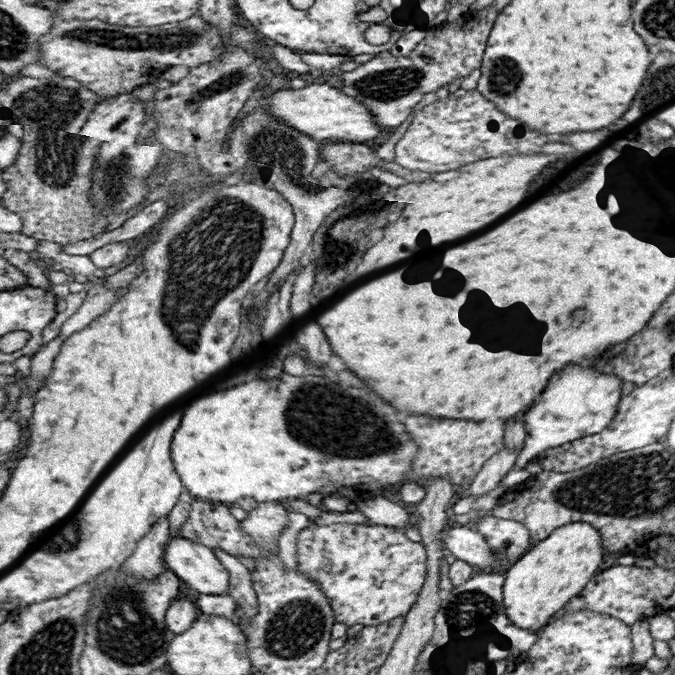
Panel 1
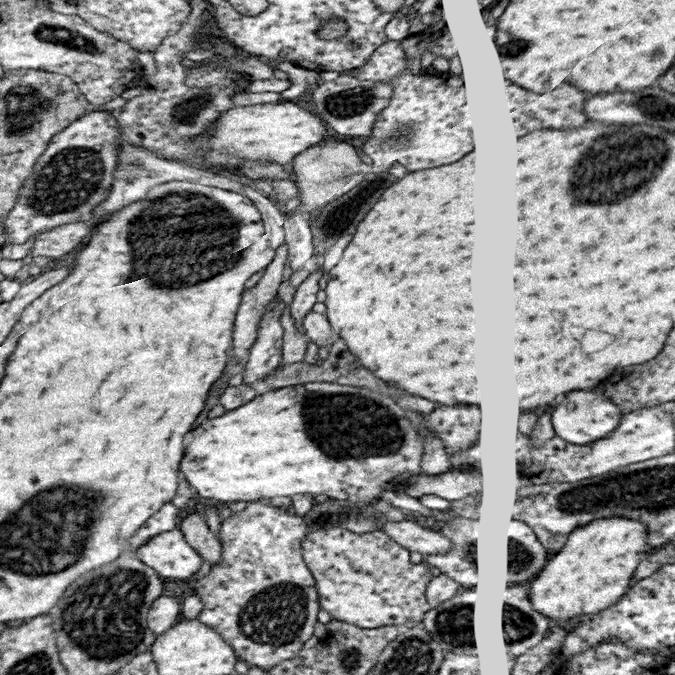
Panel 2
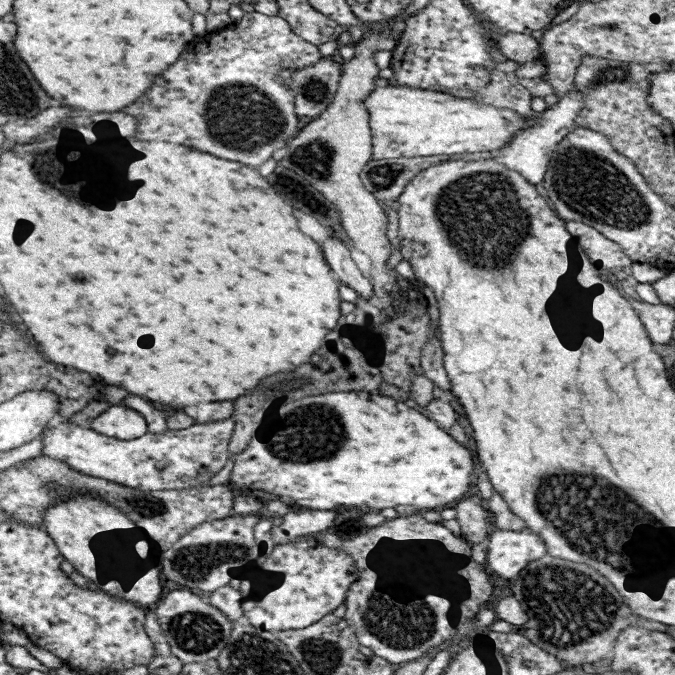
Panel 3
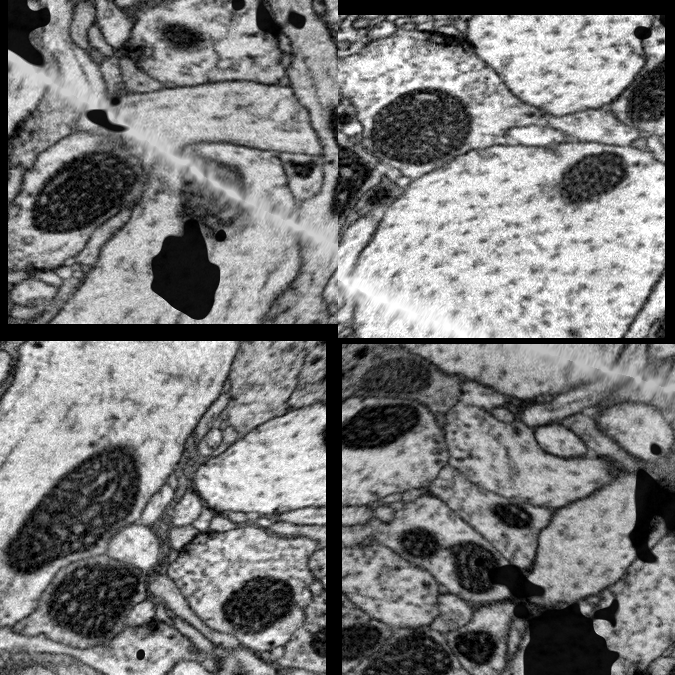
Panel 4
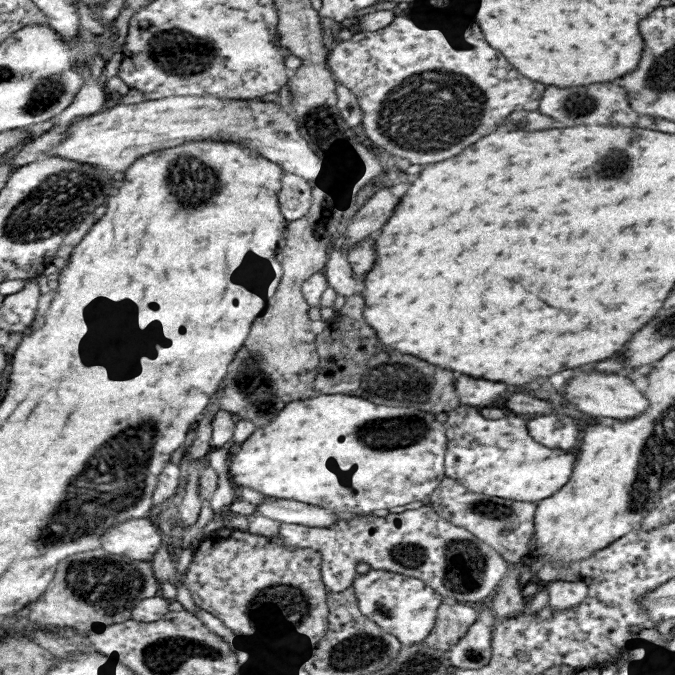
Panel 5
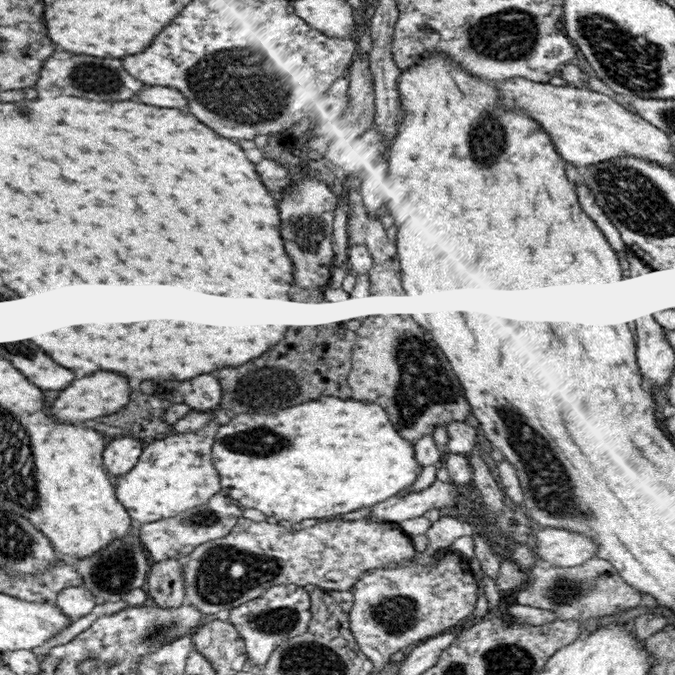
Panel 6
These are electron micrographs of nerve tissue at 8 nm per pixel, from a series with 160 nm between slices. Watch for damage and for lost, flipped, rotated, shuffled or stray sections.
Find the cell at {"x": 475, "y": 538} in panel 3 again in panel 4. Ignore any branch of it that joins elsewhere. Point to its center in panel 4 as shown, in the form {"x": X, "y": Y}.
{"x": 191, "y": 506}

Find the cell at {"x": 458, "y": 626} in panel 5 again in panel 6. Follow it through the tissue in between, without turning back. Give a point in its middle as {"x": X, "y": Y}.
{"x": 218, "y": 640}

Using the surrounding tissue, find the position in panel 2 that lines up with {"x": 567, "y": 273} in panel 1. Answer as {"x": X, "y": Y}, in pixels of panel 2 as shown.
{"x": 581, "y": 298}

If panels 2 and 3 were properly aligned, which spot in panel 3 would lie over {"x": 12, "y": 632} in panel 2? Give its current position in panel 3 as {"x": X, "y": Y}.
{"x": 653, "y": 630}

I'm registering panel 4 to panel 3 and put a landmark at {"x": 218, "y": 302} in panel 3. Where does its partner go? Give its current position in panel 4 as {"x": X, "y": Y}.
{"x": 443, "y": 300}

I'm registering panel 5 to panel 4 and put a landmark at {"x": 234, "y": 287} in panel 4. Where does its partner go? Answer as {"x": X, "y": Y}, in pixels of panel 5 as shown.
{"x": 207, "y": 288}

